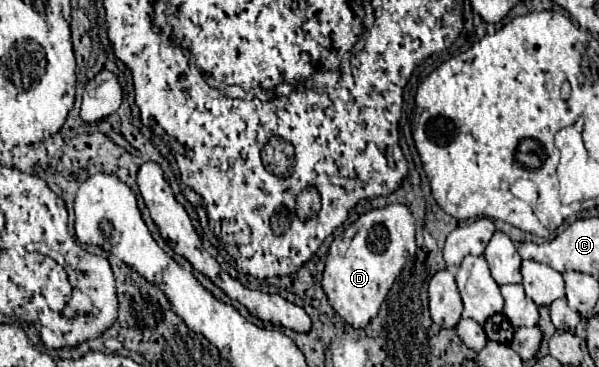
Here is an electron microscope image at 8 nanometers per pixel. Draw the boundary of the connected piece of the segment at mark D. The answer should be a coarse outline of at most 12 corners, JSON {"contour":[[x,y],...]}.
{"contour":[[395,203],[331,243],[321,283],[367,327],[415,255],[415,219]]}

